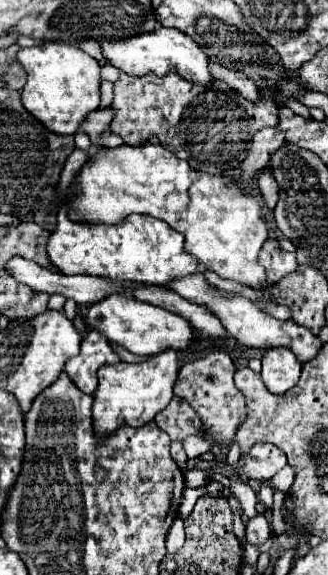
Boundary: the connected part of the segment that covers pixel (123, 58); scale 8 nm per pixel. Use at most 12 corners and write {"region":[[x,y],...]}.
{"region":[[156,27],[102,41],[128,75],[174,71],[206,85],[208,57],[182,31]]}

